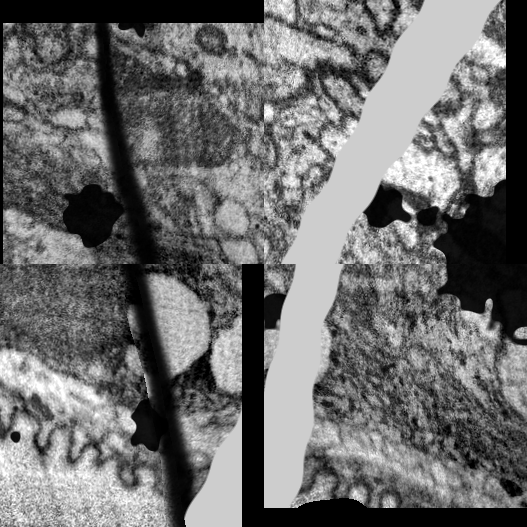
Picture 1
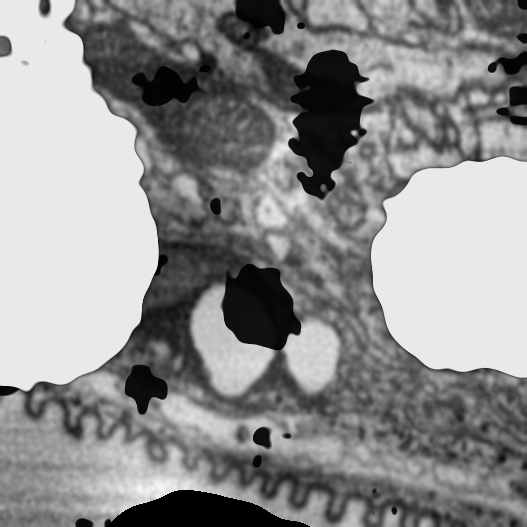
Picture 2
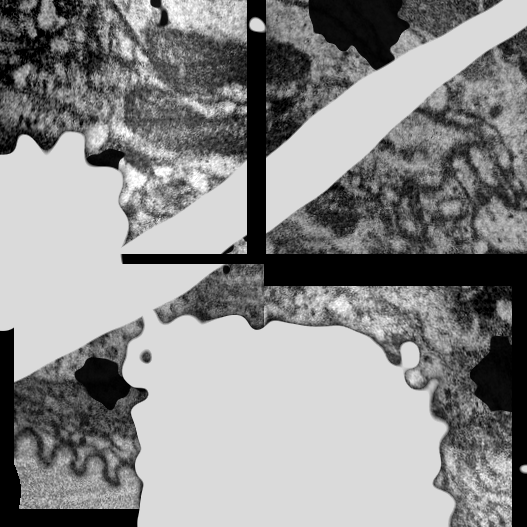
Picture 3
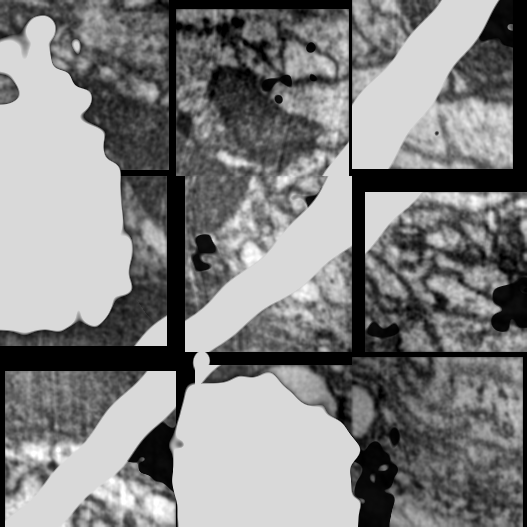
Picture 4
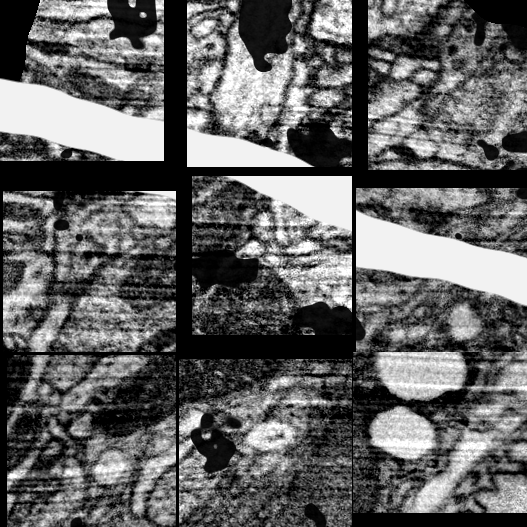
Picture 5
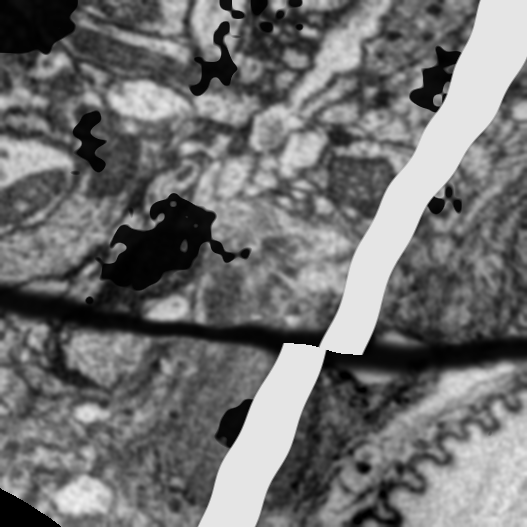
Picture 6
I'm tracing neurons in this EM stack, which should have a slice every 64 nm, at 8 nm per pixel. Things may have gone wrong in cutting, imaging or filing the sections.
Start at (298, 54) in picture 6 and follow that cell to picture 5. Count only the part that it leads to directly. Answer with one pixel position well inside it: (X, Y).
(329, 75)

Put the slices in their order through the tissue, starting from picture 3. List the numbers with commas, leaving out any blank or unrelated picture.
3, 1, 2, 4, 5, 6

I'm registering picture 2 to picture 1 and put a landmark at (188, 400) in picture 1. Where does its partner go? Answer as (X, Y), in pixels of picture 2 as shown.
(275, 404)

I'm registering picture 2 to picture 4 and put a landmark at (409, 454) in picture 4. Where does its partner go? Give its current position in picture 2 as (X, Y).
(370, 396)

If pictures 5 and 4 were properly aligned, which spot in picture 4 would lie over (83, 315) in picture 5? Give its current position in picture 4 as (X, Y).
(193, 44)

